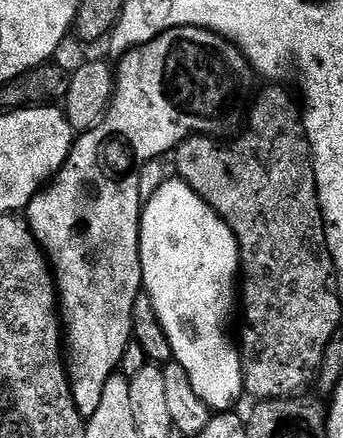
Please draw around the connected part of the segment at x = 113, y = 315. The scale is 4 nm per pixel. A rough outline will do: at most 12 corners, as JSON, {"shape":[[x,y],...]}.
{"shape":[[203,25],[133,47],[26,208],[84,420],[132,338],[140,167],[232,137],[254,72]]}

